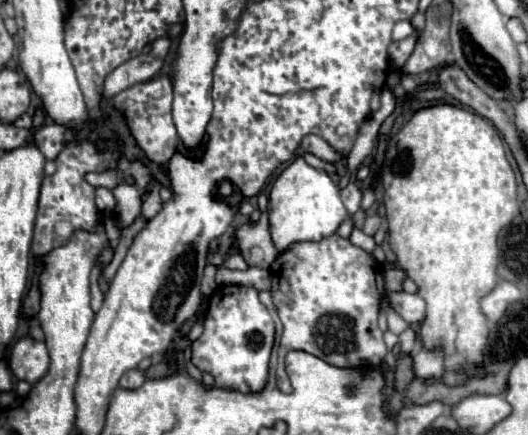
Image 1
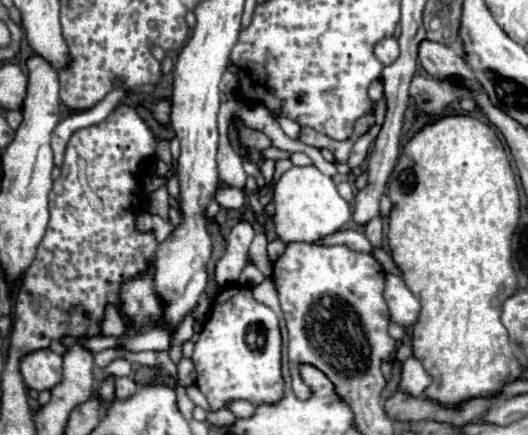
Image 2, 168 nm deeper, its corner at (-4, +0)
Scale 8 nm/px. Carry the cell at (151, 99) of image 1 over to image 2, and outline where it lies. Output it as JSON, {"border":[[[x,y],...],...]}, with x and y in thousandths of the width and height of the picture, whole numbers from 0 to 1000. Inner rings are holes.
{"border":[[[309,228],[301,237],[290,241],[290,269],[301,278],[301,283],[320,283],[320,260],[324,260],[324,232],[320,228]]]}

